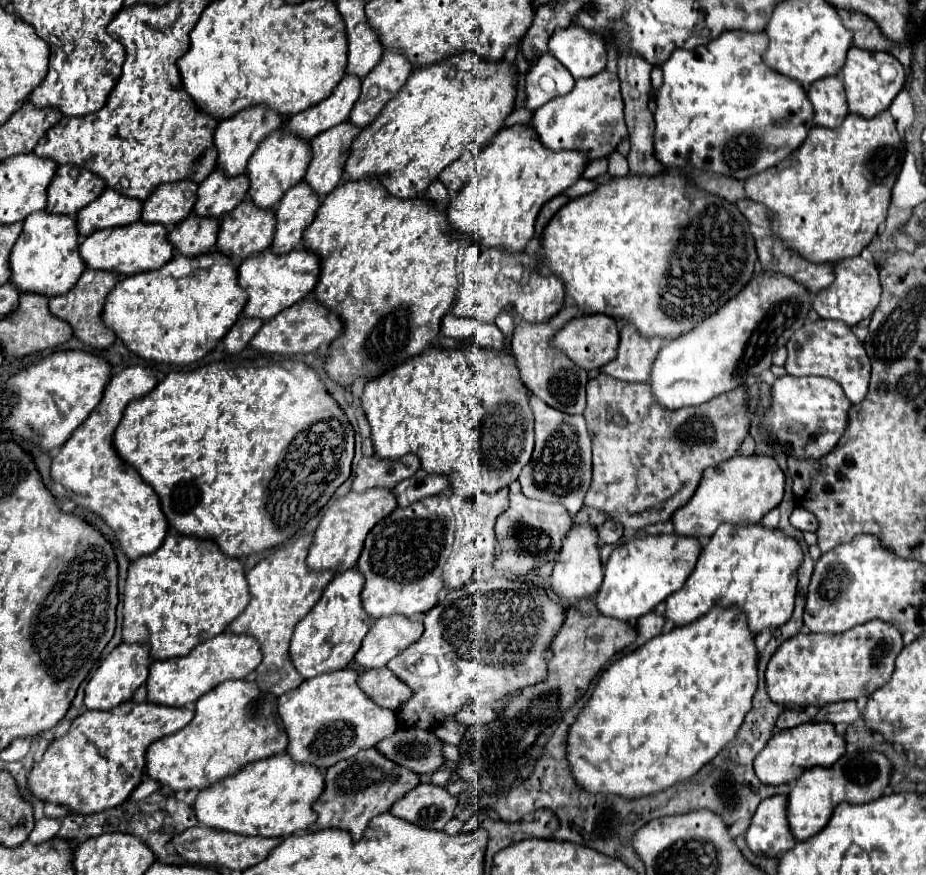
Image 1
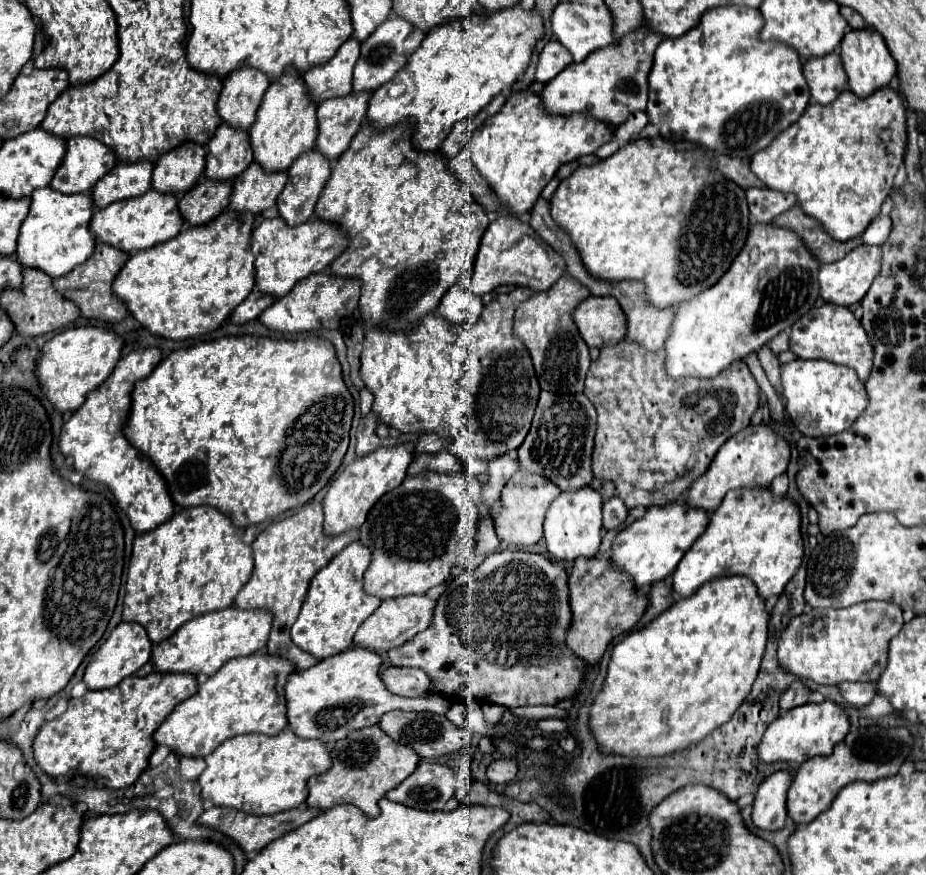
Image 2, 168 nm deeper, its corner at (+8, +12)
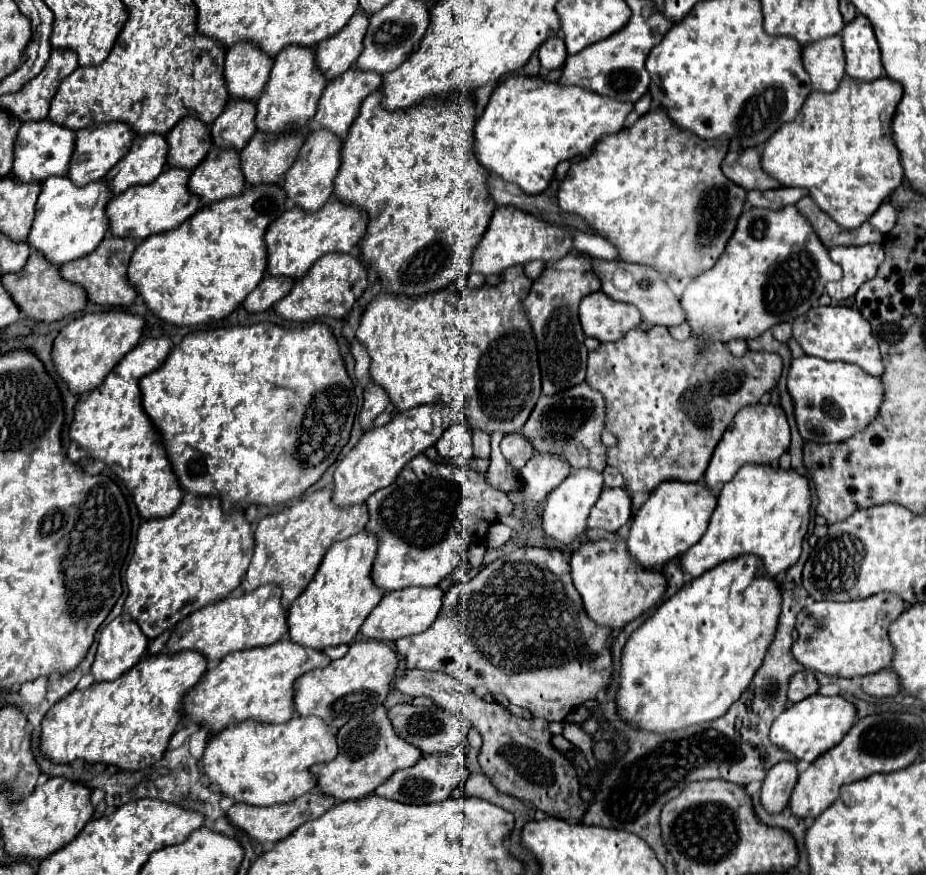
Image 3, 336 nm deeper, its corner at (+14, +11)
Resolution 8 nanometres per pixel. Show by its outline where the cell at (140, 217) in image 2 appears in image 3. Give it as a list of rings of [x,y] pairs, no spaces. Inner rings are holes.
[[[165,168],[163,174],[153,182],[131,186],[123,194],[113,196],[107,204],[107,216],[111,222],[109,234],[119,238],[135,238],[137,242],[141,242],[151,234],[181,226],[201,208],[201,200],[197,200],[197,196],[193,196],[193,192],[185,188],[185,180],[189,180],[189,172],[185,172],[183,168]]]

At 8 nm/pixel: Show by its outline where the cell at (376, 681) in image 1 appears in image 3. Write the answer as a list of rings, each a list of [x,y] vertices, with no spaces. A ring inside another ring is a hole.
[[[409,670],[395,682],[395,686],[409,696],[431,698],[437,706],[463,716],[473,728],[479,730],[483,736],[483,748],[477,758],[483,774],[499,792],[515,796],[523,802],[531,802],[547,816],[581,822],[581,816],[585,814],[585,802],[579,796],[577,770],[571,760],[553,748],[549,722],[541,718],[515,718],[505,706],[497,702],[485,702],[459,680],[433,670]]]

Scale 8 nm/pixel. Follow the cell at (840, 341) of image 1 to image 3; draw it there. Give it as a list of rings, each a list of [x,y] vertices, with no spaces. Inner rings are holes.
[[[829,304],[829,306],[815,306],[805,316],[799,316],[793,322],[793,336],[799,340],[801,348],[809,356],[817,356],[823,360],[843,360],[861,366],[873,376],[883,374],[881,354],[877,348],[877,342],[873,340],[869,322],[861,316],[859,310],[841,306],[841,304]]]

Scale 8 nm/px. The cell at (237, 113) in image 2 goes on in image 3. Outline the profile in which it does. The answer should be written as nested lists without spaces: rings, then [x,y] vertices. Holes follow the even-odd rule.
[[[233,44],[225,54],[225,80],[231,98],[257,100],[269,80],[273,60],[253,44]]]

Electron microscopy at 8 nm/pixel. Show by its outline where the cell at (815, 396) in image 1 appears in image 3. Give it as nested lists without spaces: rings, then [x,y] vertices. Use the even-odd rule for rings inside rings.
[[[801,356],[791,362],[787,388],[795,402],[795,418],[805,442],[843,442],[857,430],[877,420],[883,400],[881,376],[869,376],[863,368],[849,362],[827,362],[813,356]]]

